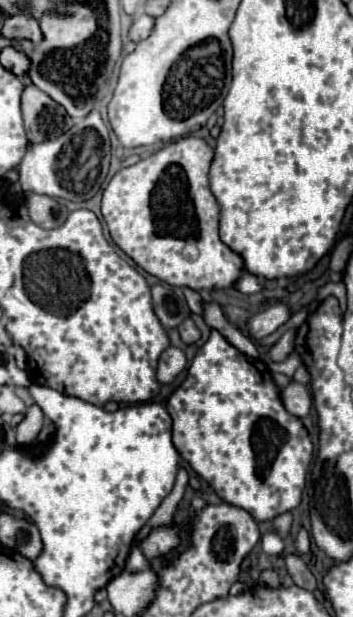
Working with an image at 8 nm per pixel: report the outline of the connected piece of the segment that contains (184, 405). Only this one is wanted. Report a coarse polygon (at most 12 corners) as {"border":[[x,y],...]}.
{"border":[[218,331],[166,409],[256,521],[298,507],[308,431]]}

